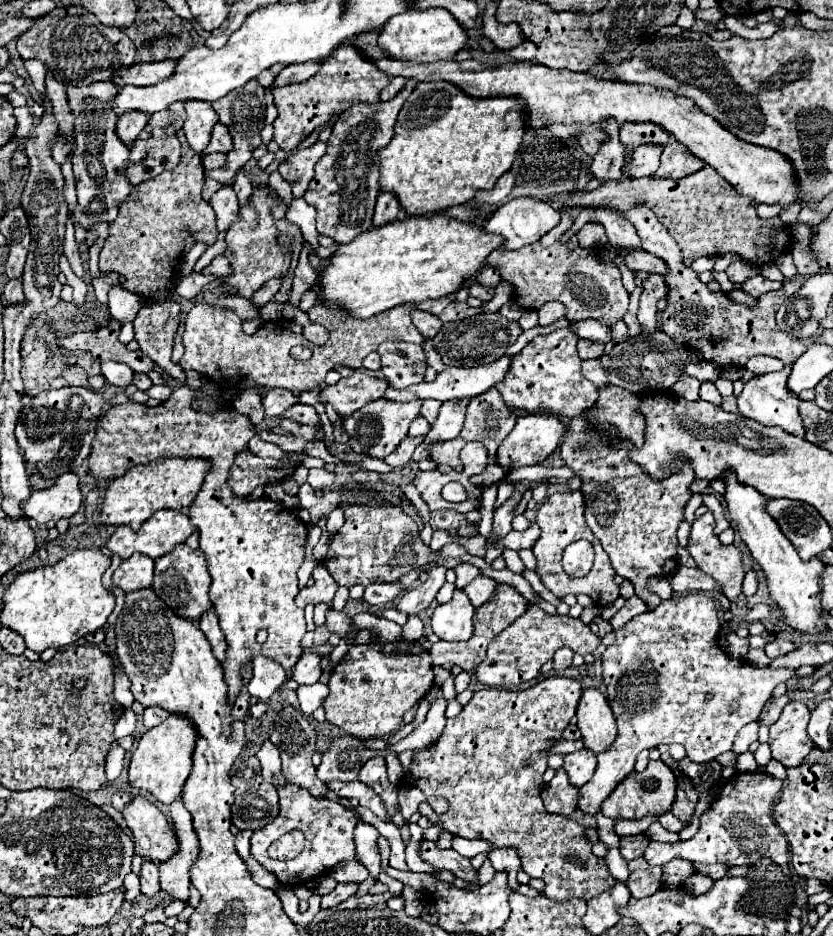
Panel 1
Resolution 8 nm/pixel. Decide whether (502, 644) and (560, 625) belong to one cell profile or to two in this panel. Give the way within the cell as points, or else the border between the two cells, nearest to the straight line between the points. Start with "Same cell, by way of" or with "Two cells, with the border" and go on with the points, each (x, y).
Same cell, by way of (517, 649)

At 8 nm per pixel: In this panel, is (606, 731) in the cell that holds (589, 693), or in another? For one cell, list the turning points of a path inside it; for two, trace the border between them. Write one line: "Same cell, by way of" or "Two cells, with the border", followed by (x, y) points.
Same cell, by way of (594, 713)

